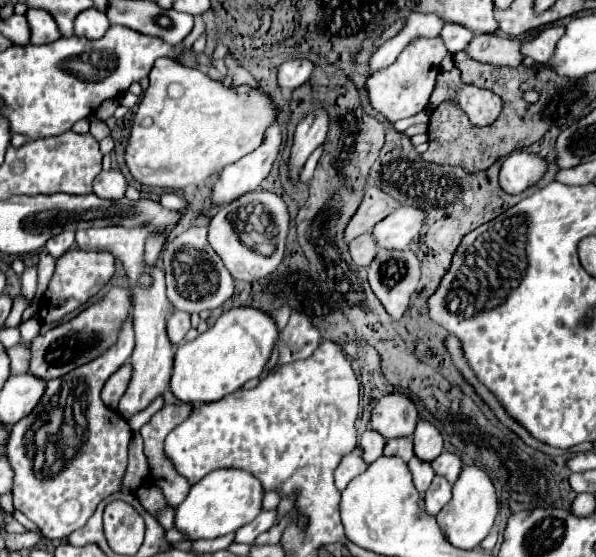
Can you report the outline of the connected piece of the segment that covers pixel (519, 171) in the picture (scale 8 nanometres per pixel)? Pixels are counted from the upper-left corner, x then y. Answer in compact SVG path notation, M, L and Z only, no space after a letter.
M513 152L501 166L499 180L501 188L509 194L521 194L523 190L535 186L547 172L549 162L533 152Z

